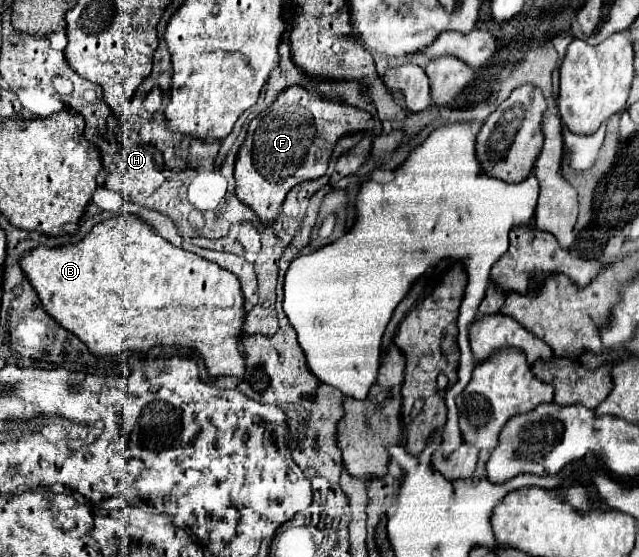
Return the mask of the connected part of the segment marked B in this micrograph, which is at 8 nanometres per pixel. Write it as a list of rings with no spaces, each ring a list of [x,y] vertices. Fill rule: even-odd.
[[[121,214],[121,216],[115,216],[115,218],[109,218],[109,220],[103,220],[103,222],[95,224],[91,228],[91,232],[81,242],[63,244],[63,246],[57,246],[57,248],[37,246],[31,252],[23,254],[19,264],[21,264],[21,270],[25,272],[25,278],[29,280],[33,290],[37,292],[45,312],[59,326],[63,326],[65,330],[73,332],[89,348],[89,352],[93,352],[93,354],[121,354],[125,350],[147,352],[153,346],[175,346],[175,344],[179,344],[179,346],[193,348],[193,350],[197,350],[203,356],[205,368],[207,368],[211,378],[221,378],[221,376],[237,376],[237,378],[241,378],[243,372],[245,372],[245,358],[243,358],[243,354],[239,350],[239,342],[237,342],[237,336],[243,332],[243,318],[245,318],[243,294],[241,294],[241,286],[239,286],[237,276],[233,272],[221,268],[215,262],[209,262],[209,260],[205,260],[205,258],[201,258],[201,256],[197,256],[193,252],[187,252],[187,250],[183,250],[179,246],[173,246],[163,236],[159,236],[147,222],[143,222],[141,218],[137,218],[133,214]]]

